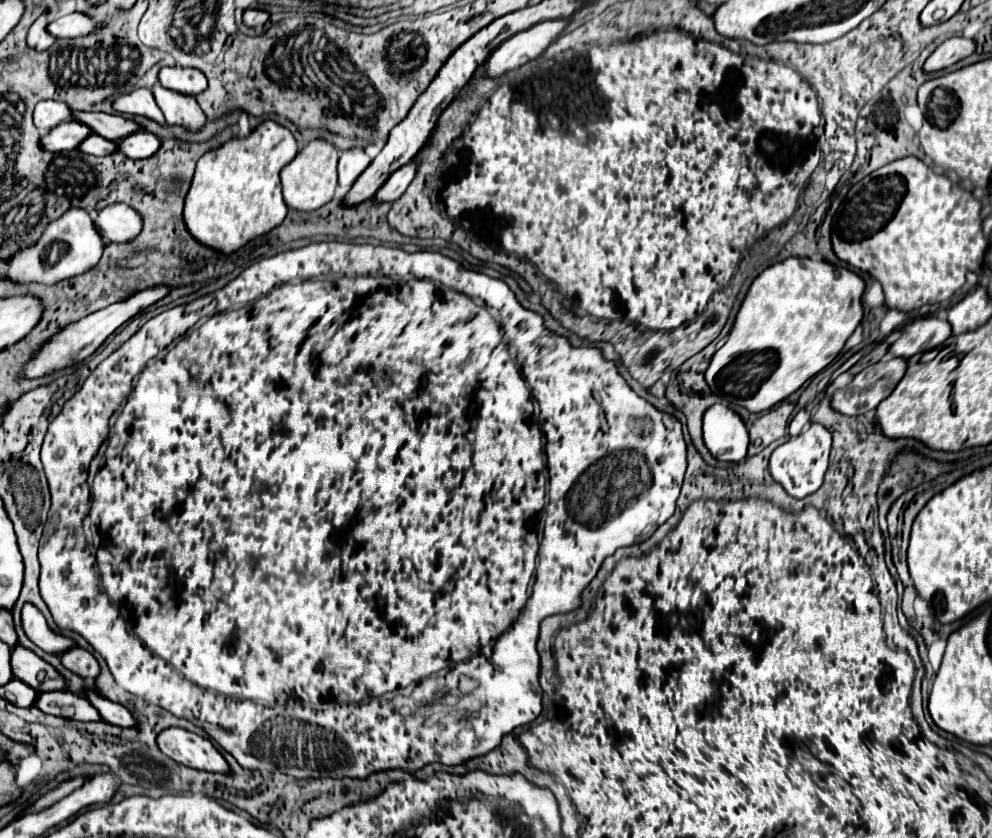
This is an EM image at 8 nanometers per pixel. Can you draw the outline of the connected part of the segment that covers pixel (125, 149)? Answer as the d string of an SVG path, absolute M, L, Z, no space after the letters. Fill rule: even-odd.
M136 132L124 138L118 150L128 158L148 158L148 156L154 156L160 150L160 146L162 146L162 140L158 136L150 132Z

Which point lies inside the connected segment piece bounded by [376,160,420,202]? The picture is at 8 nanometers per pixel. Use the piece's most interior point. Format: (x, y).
(400, 180)

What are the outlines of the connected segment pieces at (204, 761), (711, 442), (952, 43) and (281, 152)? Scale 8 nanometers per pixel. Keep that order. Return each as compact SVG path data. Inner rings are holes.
M166 728L158 734L158 748L178 764L208 770L208 772L228 772L228 764L214 744L198 734L182 728Z
M714 404L704 414L704 442L718 460L740 462L748 456L748 426L732 408Z
M948 38L946 42L942 42L932 54L930 58L926 60L924 64L924 72L938 72L938 70L944 70L952 64L956 64L958 60L966 58L968 54L974 52L974 42L972 40L966 40L966 38Z
M264 120L248 136L232 138L208 150L198 160L190 192L186 194L186 228L196 240L222 252L234 252L248 240L276 228L288 212L278 174L296 154L298 142L294 134L274 120Z

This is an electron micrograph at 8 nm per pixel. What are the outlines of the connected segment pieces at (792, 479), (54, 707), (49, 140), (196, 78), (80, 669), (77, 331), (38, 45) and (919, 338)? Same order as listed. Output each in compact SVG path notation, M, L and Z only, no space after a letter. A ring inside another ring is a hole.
M812 422L808 428L804 428L804 432L800 436L790 438L788 442L784 442L782 446L778 446L772 452L772 456L770 456L772 478L776 482L780 482L784 486L784 490L794 498L804 498L804 496L816 492L822 486L822 478L828 468L830 444L832 444L830 432L822 424Z
M40 692L34 704L42 712L54 714L60 718L70 718L70 720L80 720L80 722L100 720L100 714L92 706L88 706L82 700L82 696L72 694L72 692Z
M68 120L64 124L58 124L52 132L48 132L42 138L42 148L50 152L64 152L78 148L88 136L92 134L92 128L86 124L80 124L78 120Z
M166 66L160 70L160 84L164 88L196 96L198 92L202 92L206 88L206 76L196 68Z
M70 648L66 652L60 654L60 662L64 668L68 668L70 672L82 676L82 678L96 678L100 674L100 666L96 662L96 658L86 652L84 648Z
M160 284L160 286L152 286L152 288L144 288L140 292L136 292L134 296L130 296L128 300L122 300L122 302L116 302L116 304L110 304L108 308L104 310L98 310L86 318L82 318L80 322L76 324L70 324L68 328L64 328L60 334L56 334L52 340L48 340L48 344L44 344L38 354L34 356L32 362L26 364L22 376L26 378L38 378L38 376L44 376L44 374L50 374L54 370L60 370L64 366L72 366L76 362L82 362L84 358L88 358L116 328L120 328L122 324L126 324L130 318L134 318L136 314L140 314L142 310L150 308L152 304L156 304L158 300L162 300L164 296L168 296L172 292L172 288L168 284Z
M46 12L32 24L32 28L30 28L30 32L28 32L28 44L30 44L32 48L36 48L36 50L46 50L46 48L50 48L50 46L54 44L56 38L52 38L52 34L48 32L48 24L50 24L50 20L48 20Z
M936 316L920 318L906 326L906 332L902 334L902 338L898 338L890 346L888 356L910 358L918 352L928 352L928 350L940 346L950 336L952 336L952 328L950 328L948 320L942 320Z

